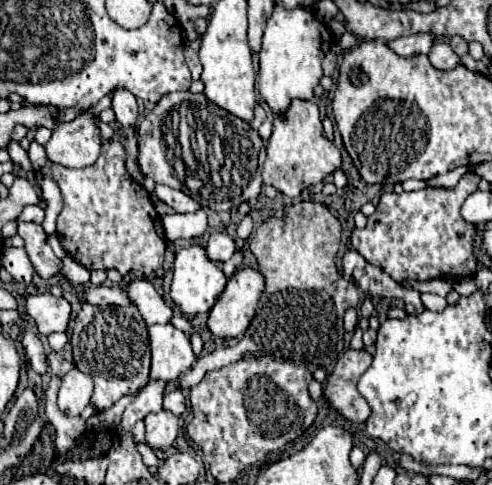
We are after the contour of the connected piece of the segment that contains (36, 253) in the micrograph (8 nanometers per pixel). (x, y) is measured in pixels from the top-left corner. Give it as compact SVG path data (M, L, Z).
M17 221L17 233L25 241L25 251L35 267L35 271L41 277L51 277L59 271L61 261L55 257L51 247L45 243L47 235L43 233L43 227L39 223L27 223L27 221Z

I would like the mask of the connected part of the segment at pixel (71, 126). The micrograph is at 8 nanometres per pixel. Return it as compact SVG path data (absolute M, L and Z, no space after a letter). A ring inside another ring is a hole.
M81 115L69 123L57 123L51 139L45 143L47 159L65 167L87 167L99 157L101 133L95 119Z

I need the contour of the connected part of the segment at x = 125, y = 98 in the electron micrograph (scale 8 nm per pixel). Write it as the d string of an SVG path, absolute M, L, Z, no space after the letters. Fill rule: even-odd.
M119 87L113 91L113 111L115 111L115 117L117 121L125 127L125 125L135 125L137 123L137 117L139 117L139 111L137 111L137 99L135 95L125 89L125 87Z

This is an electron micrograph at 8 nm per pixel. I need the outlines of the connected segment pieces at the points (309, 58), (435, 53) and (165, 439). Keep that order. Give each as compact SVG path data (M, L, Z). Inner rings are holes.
M275 5L273 15L267 21L263 33L263 47L259 53L259 93L269 103L273 113L281 113L289 107L291 99L311 99L313 89L323 77L321 61L327 49L333 45L333 35L315 17L313 9L285 9Z
M435 41L427 57L435 69L455 69L459 65L459 57L445 41Z
M169 411L151 413L145 417L145 439L147 445L159 451L167 451L173 447L179 431L179 417Z

